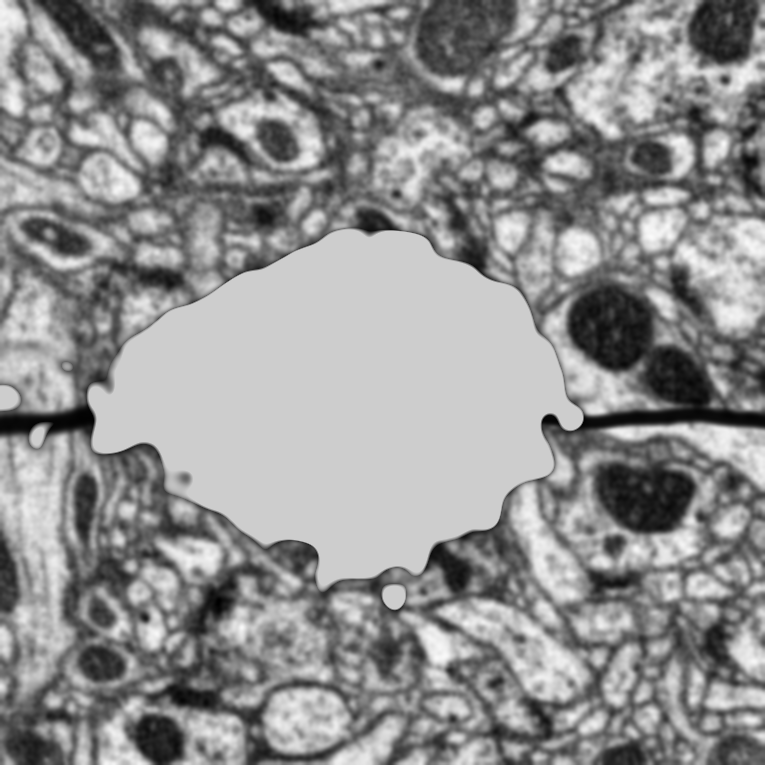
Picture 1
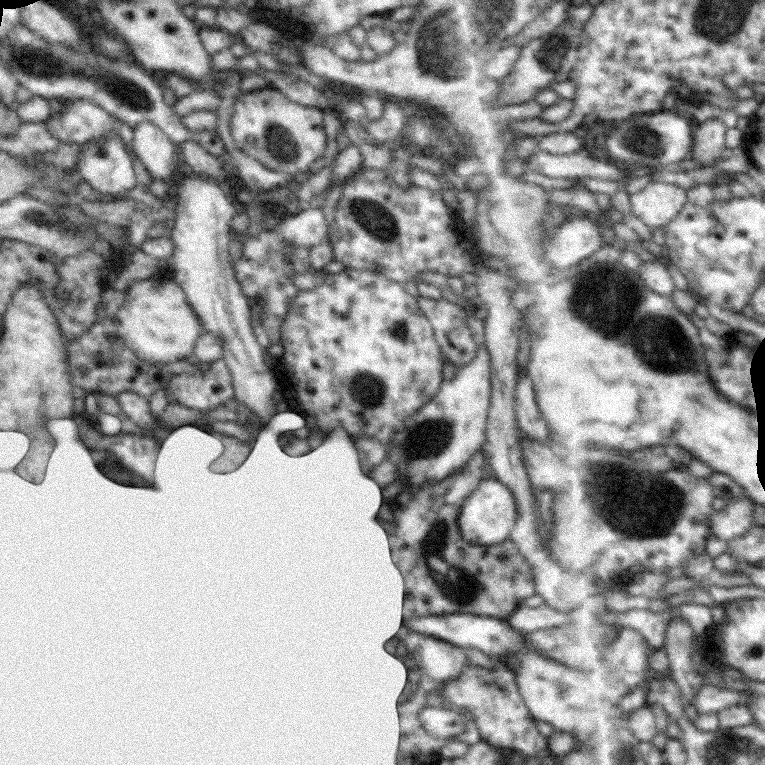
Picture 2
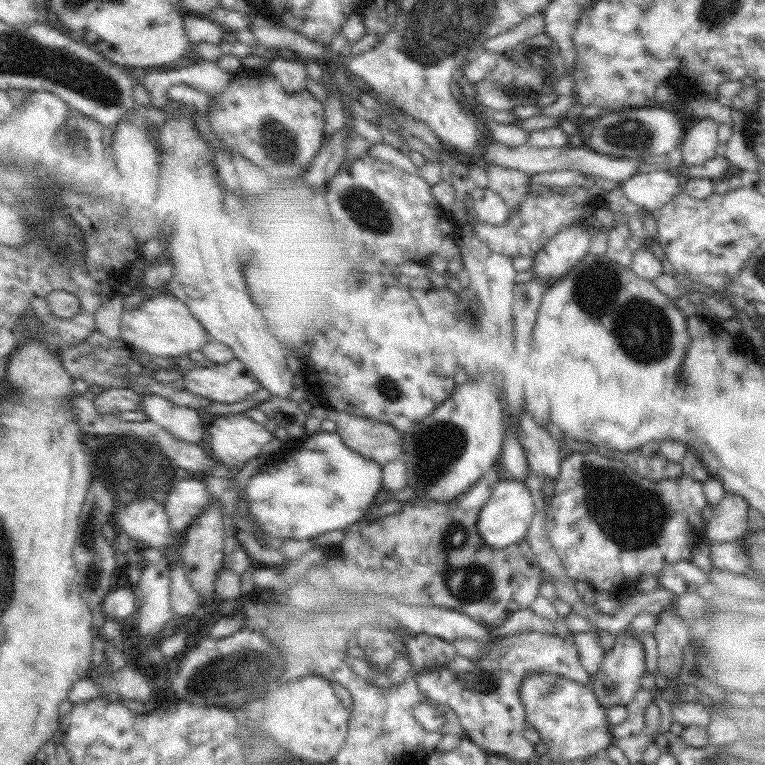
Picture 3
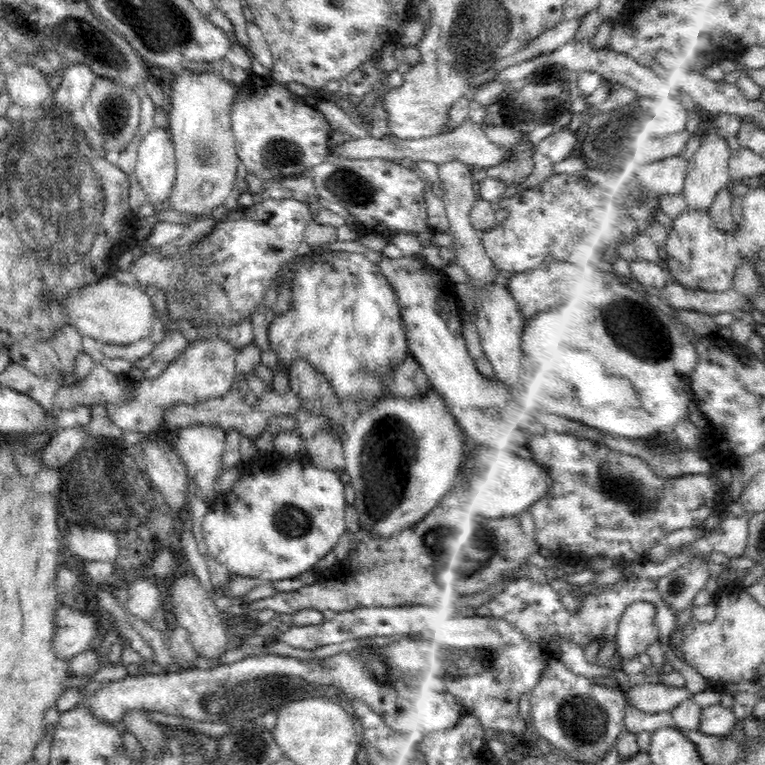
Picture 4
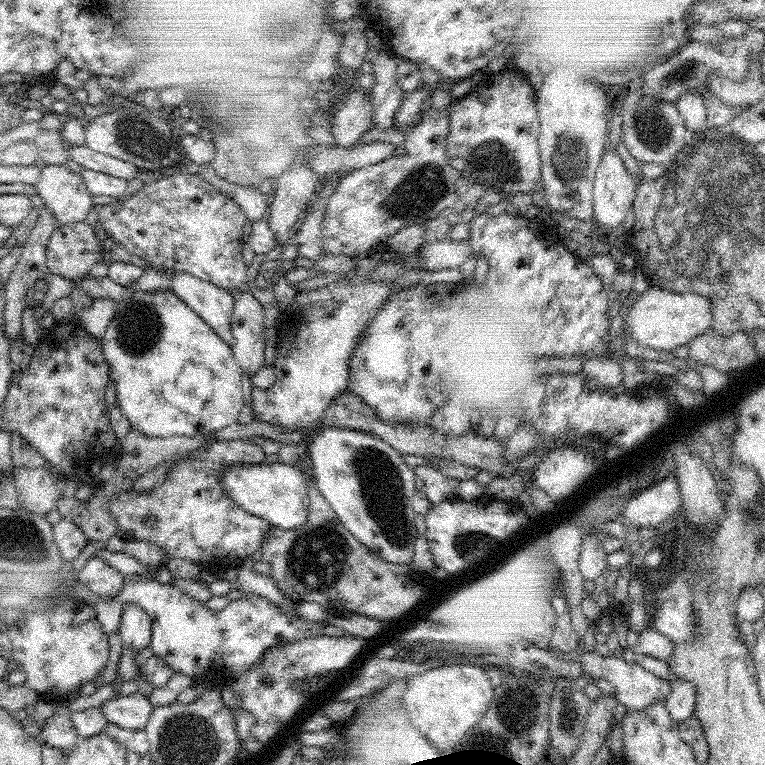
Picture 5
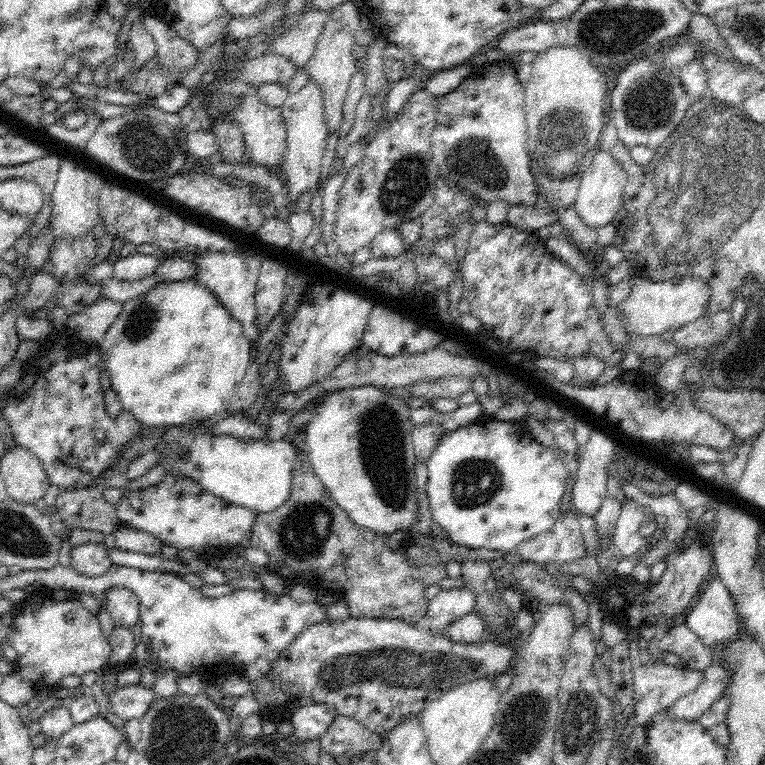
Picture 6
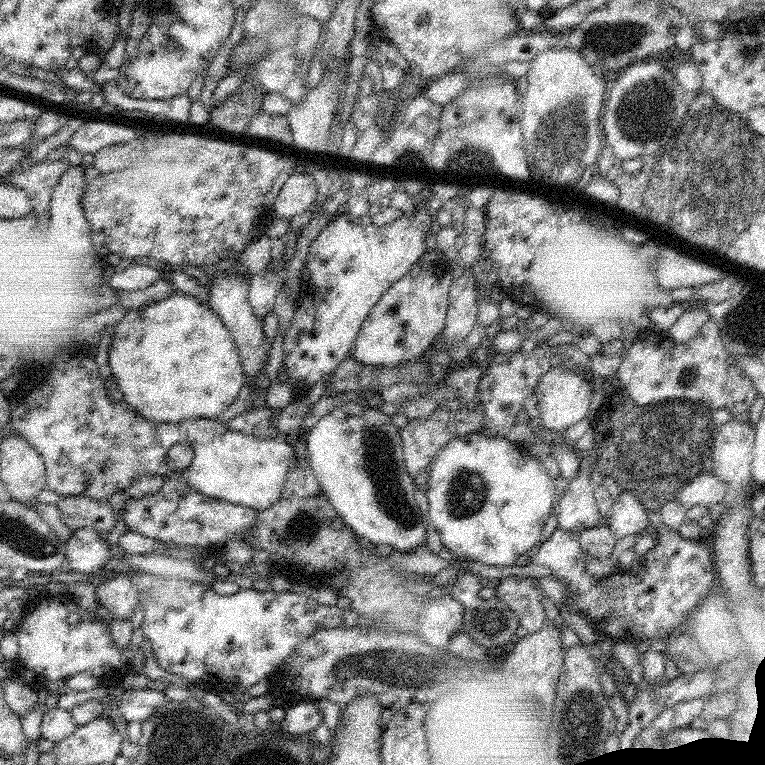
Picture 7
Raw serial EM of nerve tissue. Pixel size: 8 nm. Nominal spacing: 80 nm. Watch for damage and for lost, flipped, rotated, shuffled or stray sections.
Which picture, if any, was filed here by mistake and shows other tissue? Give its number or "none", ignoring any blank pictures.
none

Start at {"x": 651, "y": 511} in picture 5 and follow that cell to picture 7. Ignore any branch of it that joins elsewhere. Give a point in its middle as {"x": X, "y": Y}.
{"x": 704, "y": 489}

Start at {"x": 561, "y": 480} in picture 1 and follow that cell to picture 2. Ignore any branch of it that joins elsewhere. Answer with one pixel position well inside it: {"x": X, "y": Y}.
{"x": 544, "y": 470}

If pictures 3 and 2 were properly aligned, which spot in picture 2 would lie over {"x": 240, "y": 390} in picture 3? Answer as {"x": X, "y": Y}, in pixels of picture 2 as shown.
{"x": 217, "y": 394}

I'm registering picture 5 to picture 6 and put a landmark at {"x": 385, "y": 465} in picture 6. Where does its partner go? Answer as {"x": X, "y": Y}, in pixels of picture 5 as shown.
{"x": 390, "y": 515}

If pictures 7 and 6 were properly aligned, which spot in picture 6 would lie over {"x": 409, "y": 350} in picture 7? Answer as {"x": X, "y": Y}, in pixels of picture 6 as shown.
{"x": 418, "y": 338}

